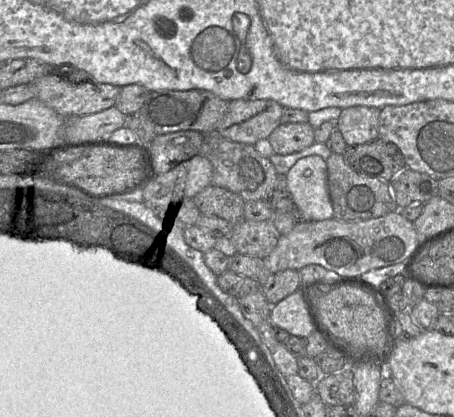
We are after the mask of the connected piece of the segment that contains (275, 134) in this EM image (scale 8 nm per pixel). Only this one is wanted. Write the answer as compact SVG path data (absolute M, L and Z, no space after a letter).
M281 123L269 135L273 152L288 155L315 143L314 128L307 123Z

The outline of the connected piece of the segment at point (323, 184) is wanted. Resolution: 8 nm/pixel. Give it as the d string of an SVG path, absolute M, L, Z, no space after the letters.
M318 155L303 157L287 173L287 190L305 220L334 218L329 196L326 161Z

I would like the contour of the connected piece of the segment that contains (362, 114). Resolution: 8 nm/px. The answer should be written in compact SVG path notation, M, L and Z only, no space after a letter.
M352 106L341 110L336 127L348 146L357 146L379 138L380 110L367 106Z

